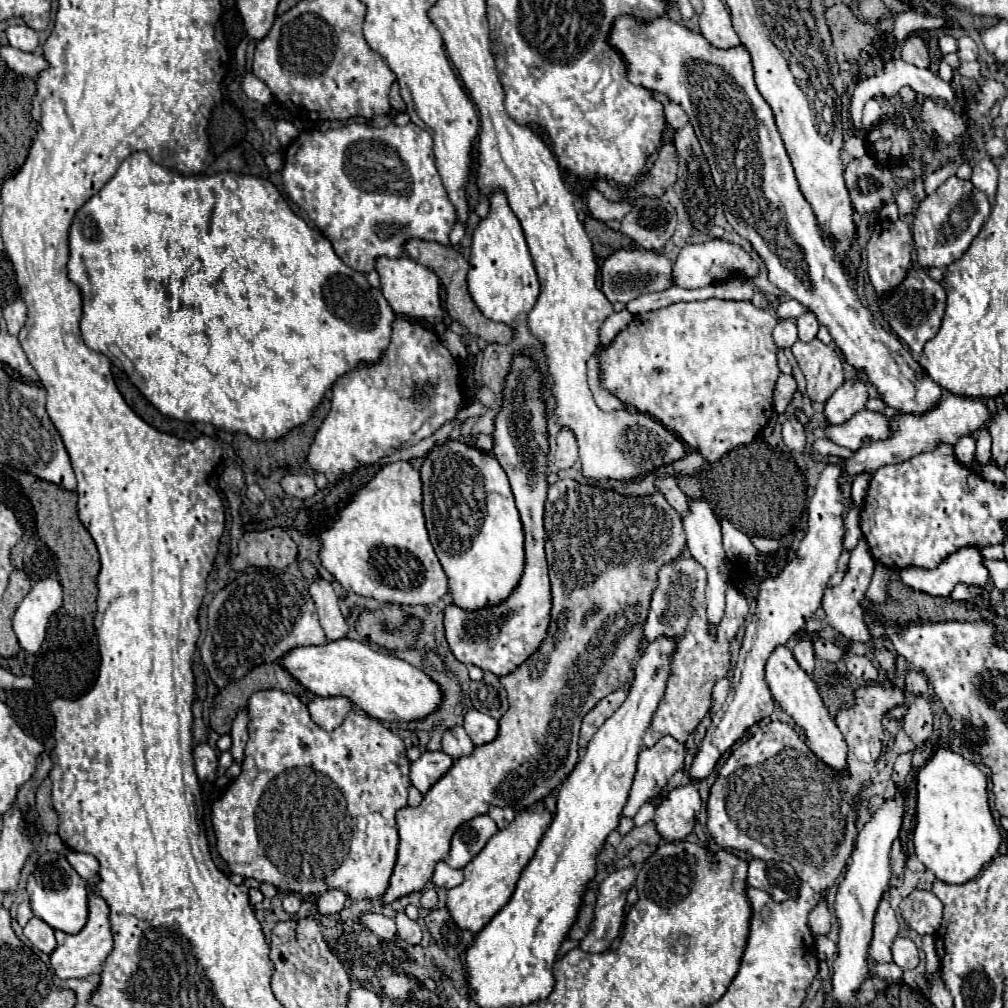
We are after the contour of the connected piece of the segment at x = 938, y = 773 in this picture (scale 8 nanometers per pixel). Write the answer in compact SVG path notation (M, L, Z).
M938 748L918 770L914 848L926 870L946 884L966 884L998 854L1002 836L988 806L986 786L986 774L948 748Z

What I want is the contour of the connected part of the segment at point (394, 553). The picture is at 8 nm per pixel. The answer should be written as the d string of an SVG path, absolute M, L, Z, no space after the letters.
M394 462L380 468L370 482L352 492L352 496L338 506L336 514L330 516L326 530L318 534L320 540L320 562L344 588L364 598L392 604L434 604L448 592L446 574L434 554L428 540L426 524L422 518L422 482L418 472L408 462Z

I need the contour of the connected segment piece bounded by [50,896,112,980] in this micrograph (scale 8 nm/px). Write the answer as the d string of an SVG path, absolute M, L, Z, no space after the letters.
M90 896L88 900L88 922L78 934L66 934L56 930L56 948L50 954L50 964L58 978L88 978L90 974L98 972L98 966L106 960L106 956L112 950L112 938L110 938L110 922L108 922L108 906L102 902L102 898Z

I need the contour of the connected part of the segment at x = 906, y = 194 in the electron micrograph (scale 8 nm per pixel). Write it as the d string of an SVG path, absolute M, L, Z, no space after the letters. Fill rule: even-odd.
M902 186L902 188L898 190L896 204L898 204L900 214L912 214L912 192L910 192L906 186Z

